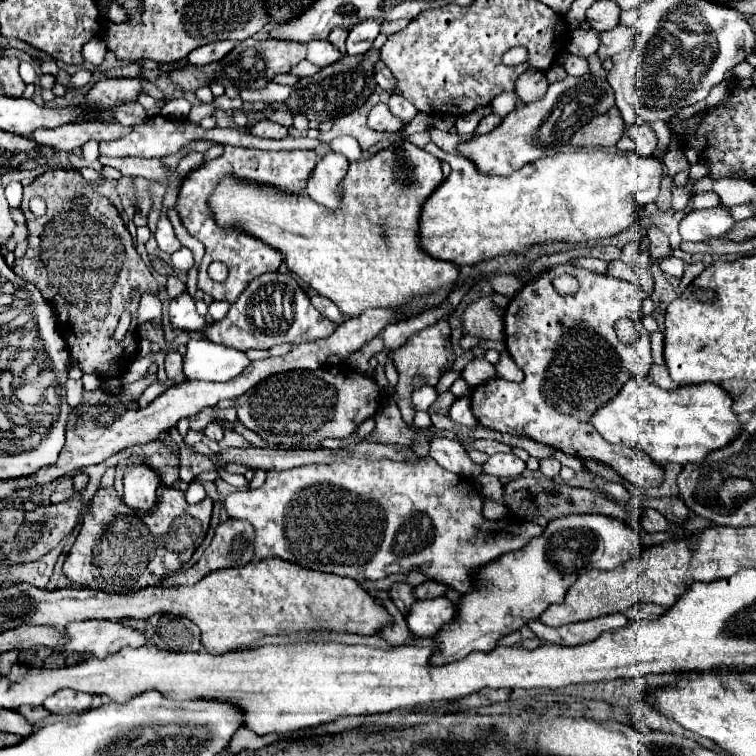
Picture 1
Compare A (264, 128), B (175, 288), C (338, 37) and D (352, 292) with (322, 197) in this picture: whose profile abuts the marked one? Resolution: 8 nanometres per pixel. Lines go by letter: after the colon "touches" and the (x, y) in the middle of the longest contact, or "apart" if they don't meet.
A: apart
B: apart
C: apart
D: touches (338, 191)

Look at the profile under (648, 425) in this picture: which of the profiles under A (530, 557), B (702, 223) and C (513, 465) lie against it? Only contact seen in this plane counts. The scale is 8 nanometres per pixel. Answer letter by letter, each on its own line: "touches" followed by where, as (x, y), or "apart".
A: apart
B: apart
C: apart

